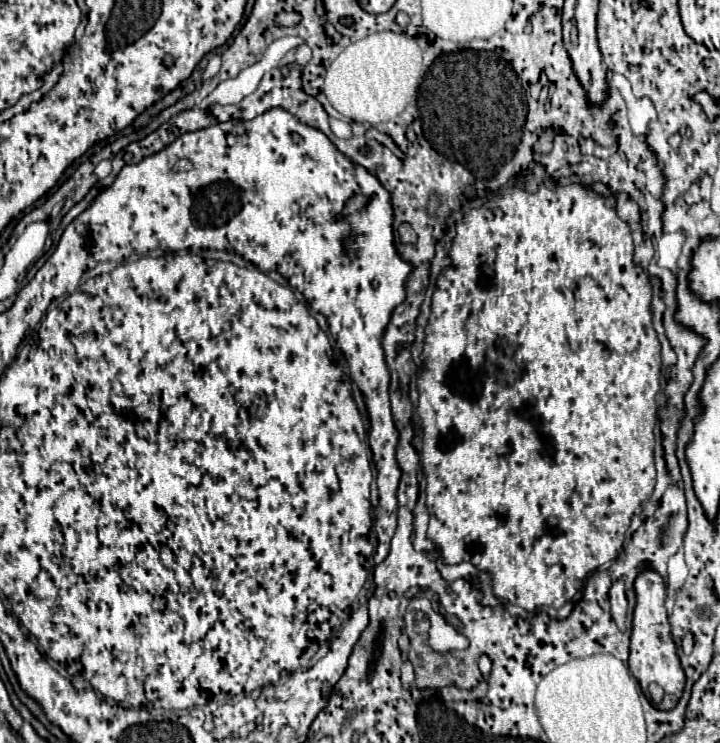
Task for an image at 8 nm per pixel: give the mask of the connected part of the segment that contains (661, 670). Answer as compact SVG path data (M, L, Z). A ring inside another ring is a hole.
M644 563L636 575L634 591L636 591L636 607L634 607L634 627L632 627L632 639L630 639L628 665L644 693L648 693L650 683L658 683L664 689L664 697L658 703L658 709L672 709L682 695L686 677L680 667L674 639L670 635L670 621L666 611L666 597L668 597L666 581L656 569L652 569L650 563Z

